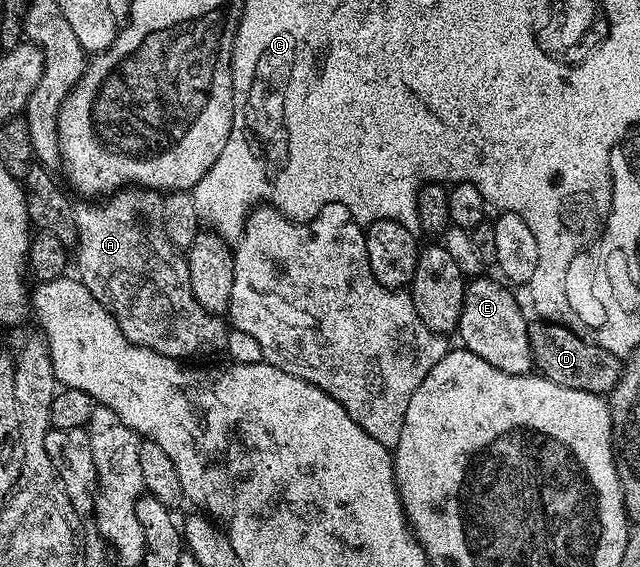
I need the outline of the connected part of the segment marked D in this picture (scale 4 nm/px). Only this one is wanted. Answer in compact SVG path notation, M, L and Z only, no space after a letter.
M535 320L528 325L527 335L531 345L534 369L553 384L607 396L610 395L611 389L619 383L619 377L623 375L624 363L620 355L595 346L580 334L574 334L568 326Z

